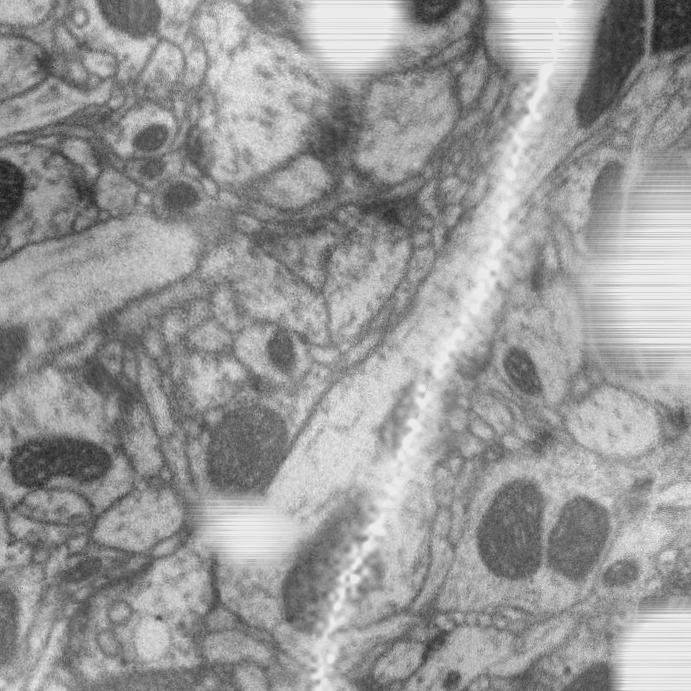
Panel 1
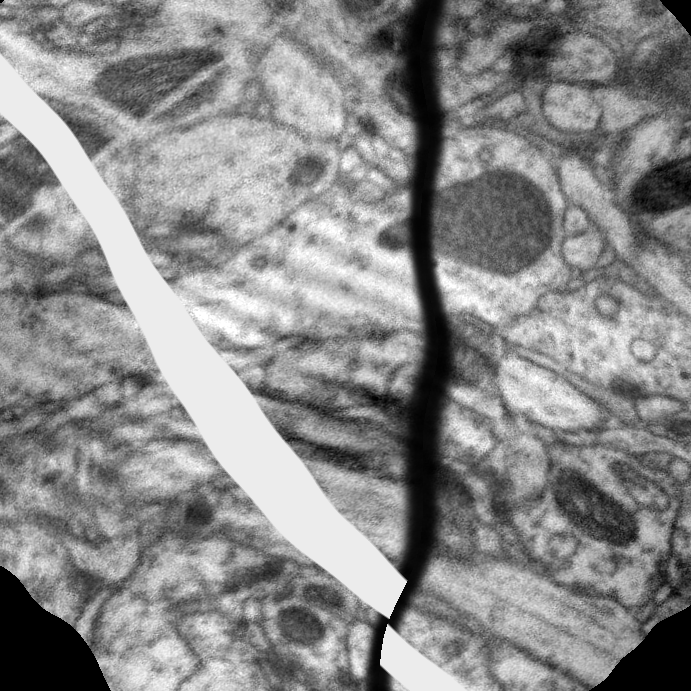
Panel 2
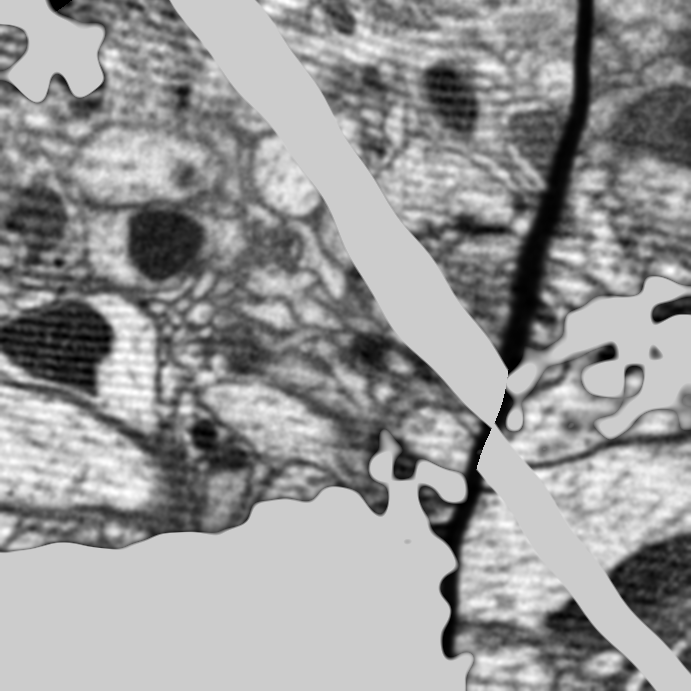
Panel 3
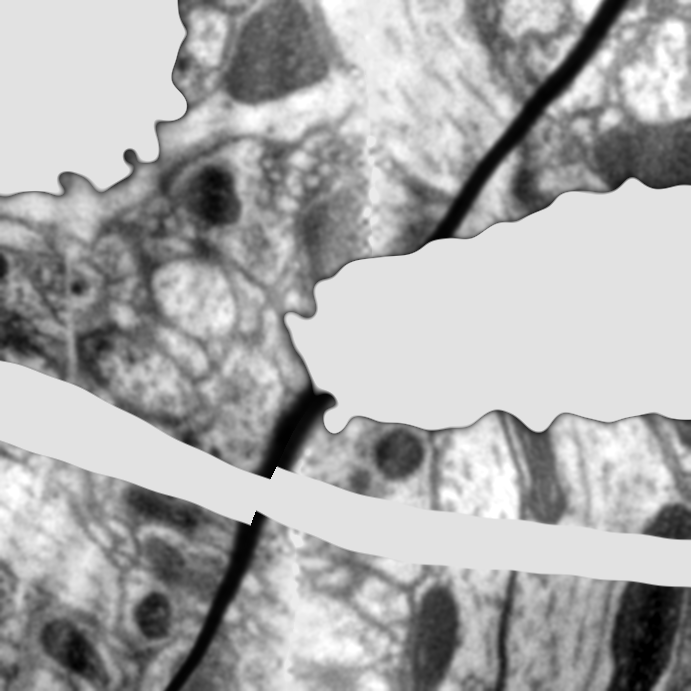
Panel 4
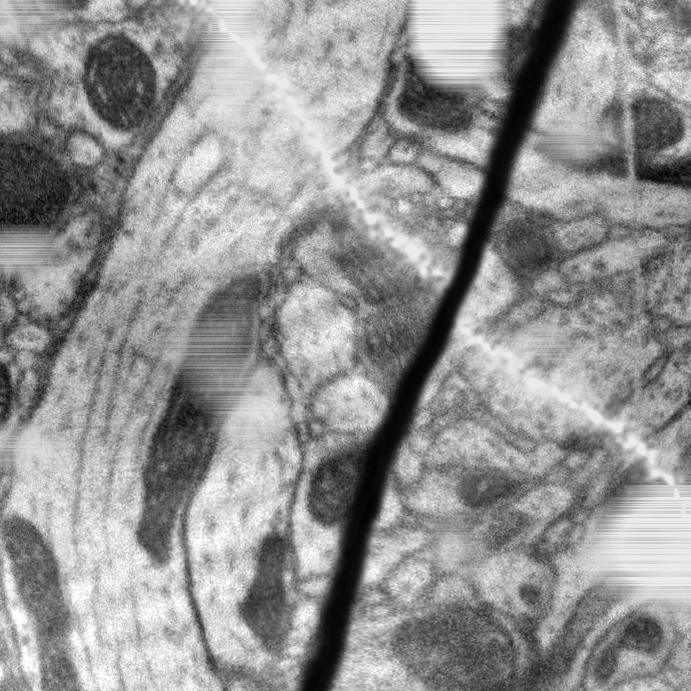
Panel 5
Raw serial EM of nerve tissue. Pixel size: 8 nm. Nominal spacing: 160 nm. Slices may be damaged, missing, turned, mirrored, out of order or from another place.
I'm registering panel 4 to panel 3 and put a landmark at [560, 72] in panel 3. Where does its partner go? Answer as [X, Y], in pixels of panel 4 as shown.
[107, 580]

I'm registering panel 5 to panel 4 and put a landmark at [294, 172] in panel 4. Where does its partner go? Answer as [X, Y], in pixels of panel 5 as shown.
[432, 210]

